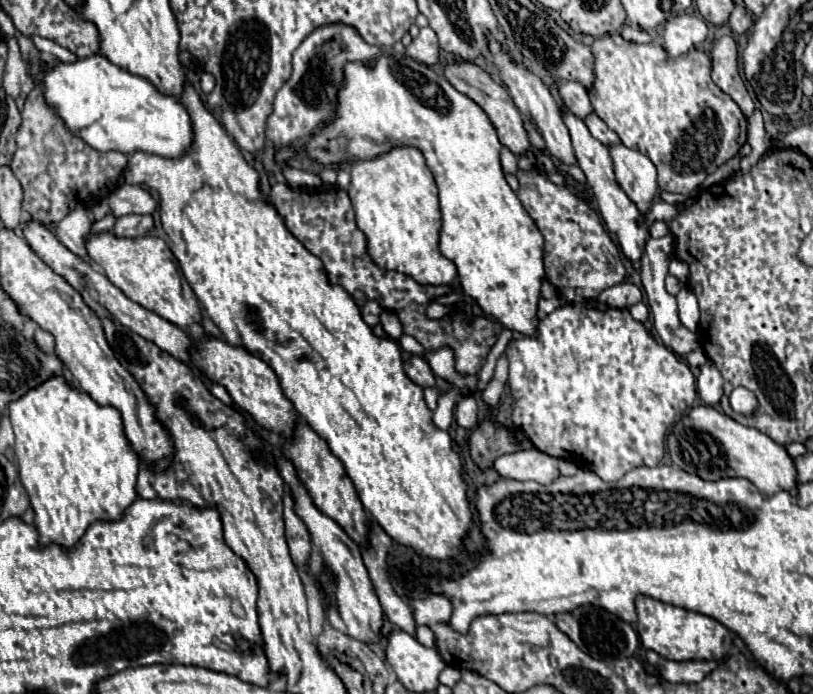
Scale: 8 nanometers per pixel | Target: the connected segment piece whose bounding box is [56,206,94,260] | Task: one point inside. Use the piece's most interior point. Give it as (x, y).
(71, 230)

